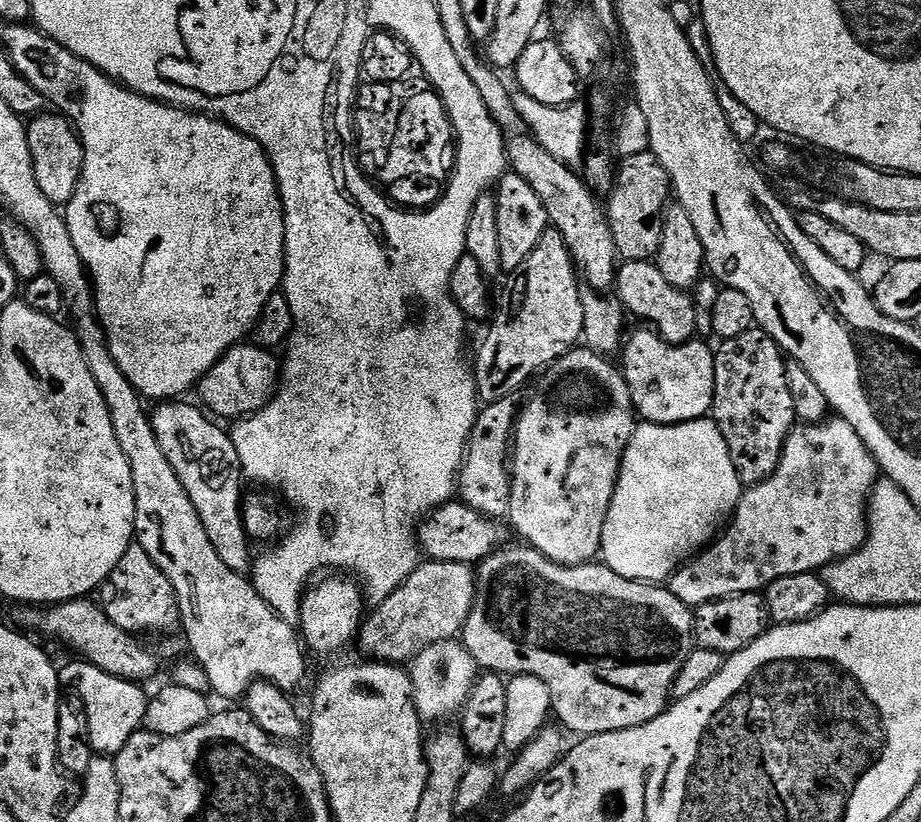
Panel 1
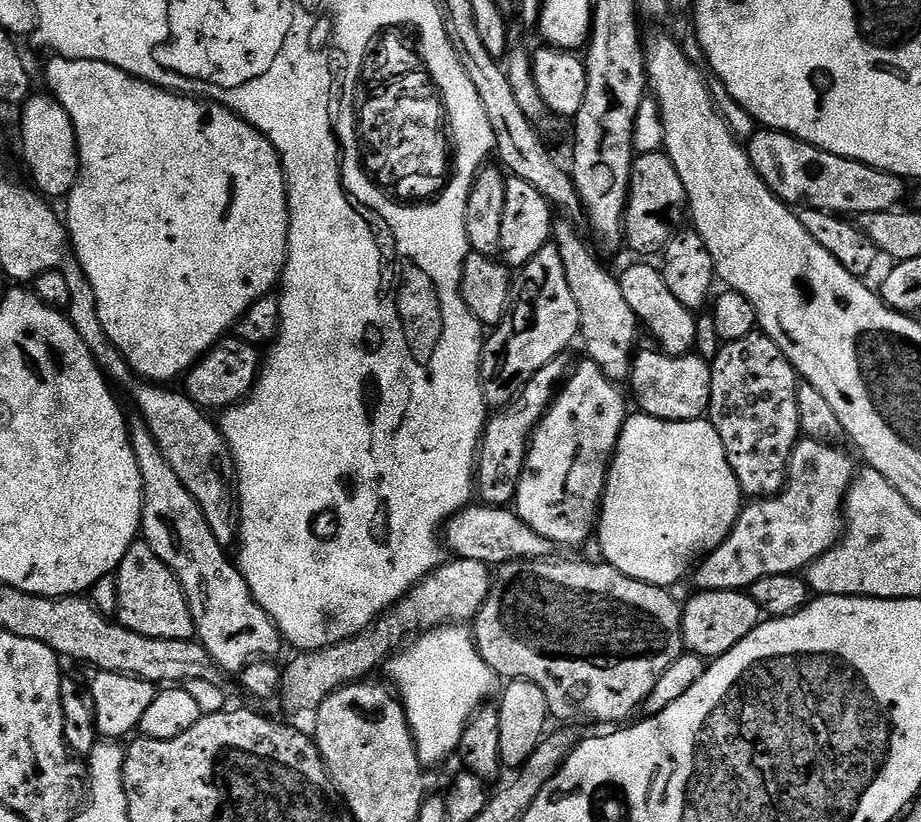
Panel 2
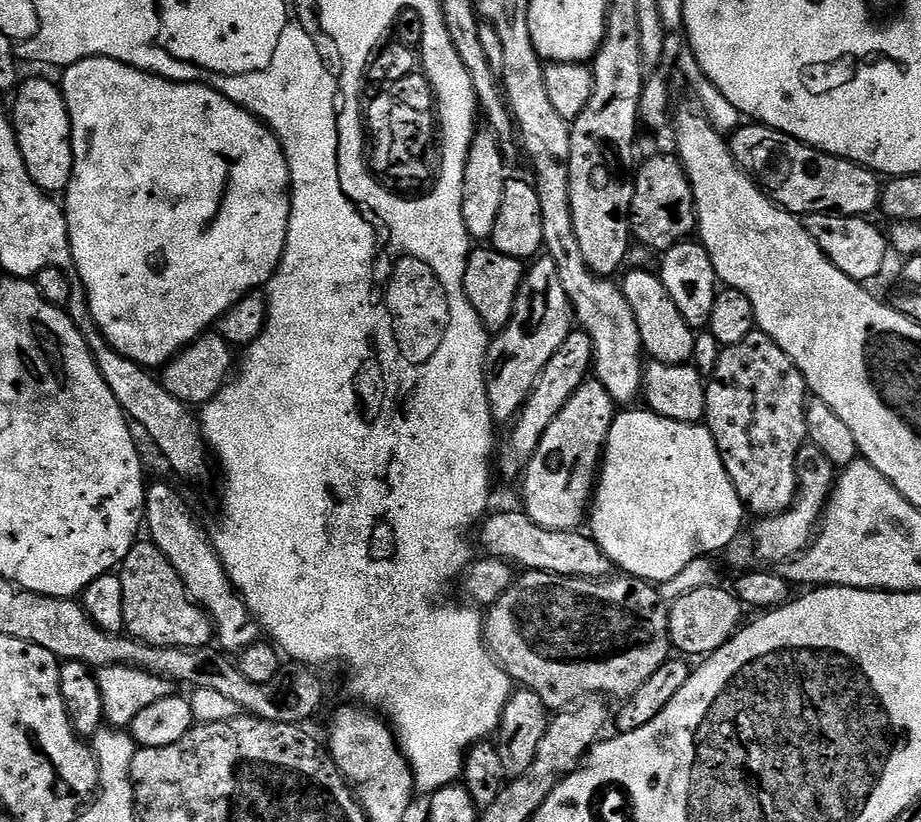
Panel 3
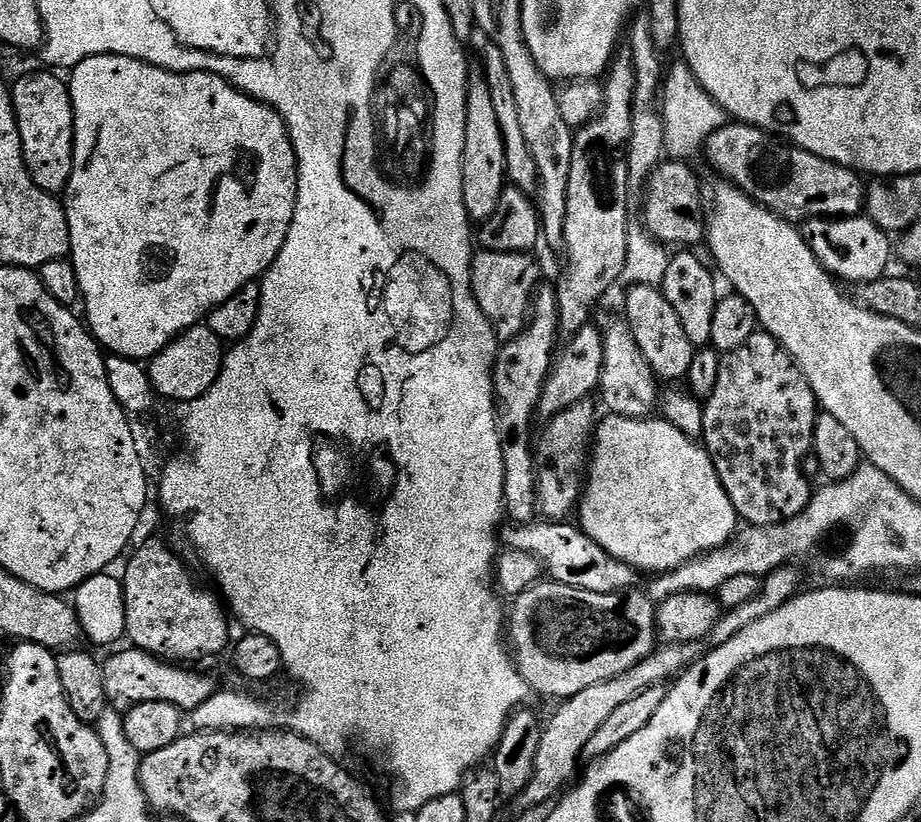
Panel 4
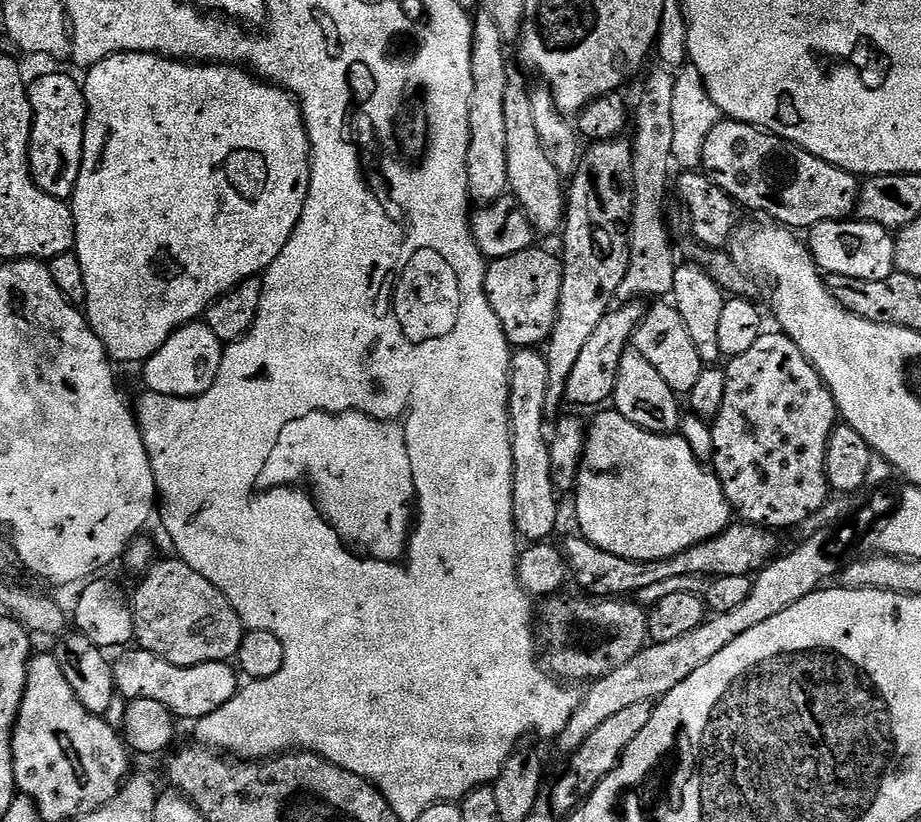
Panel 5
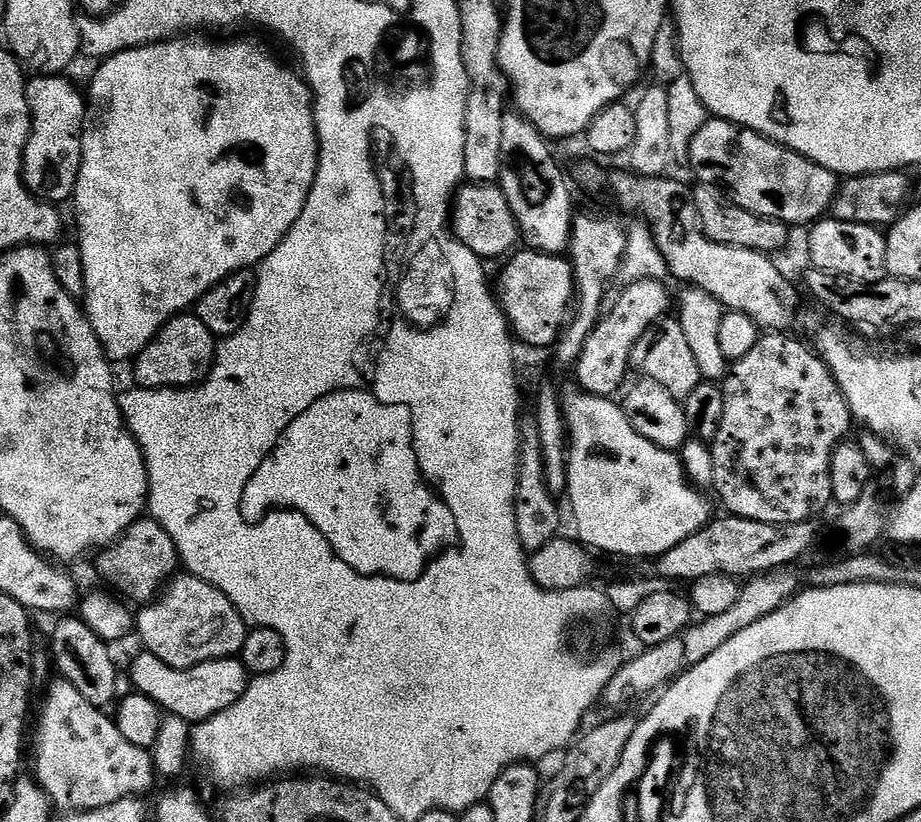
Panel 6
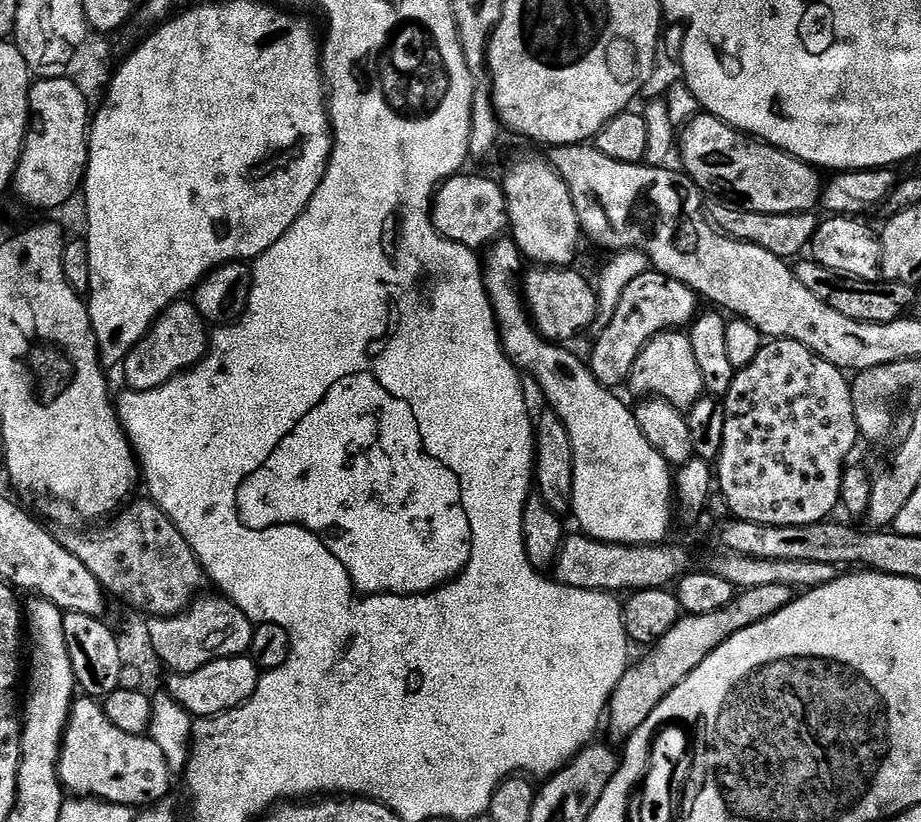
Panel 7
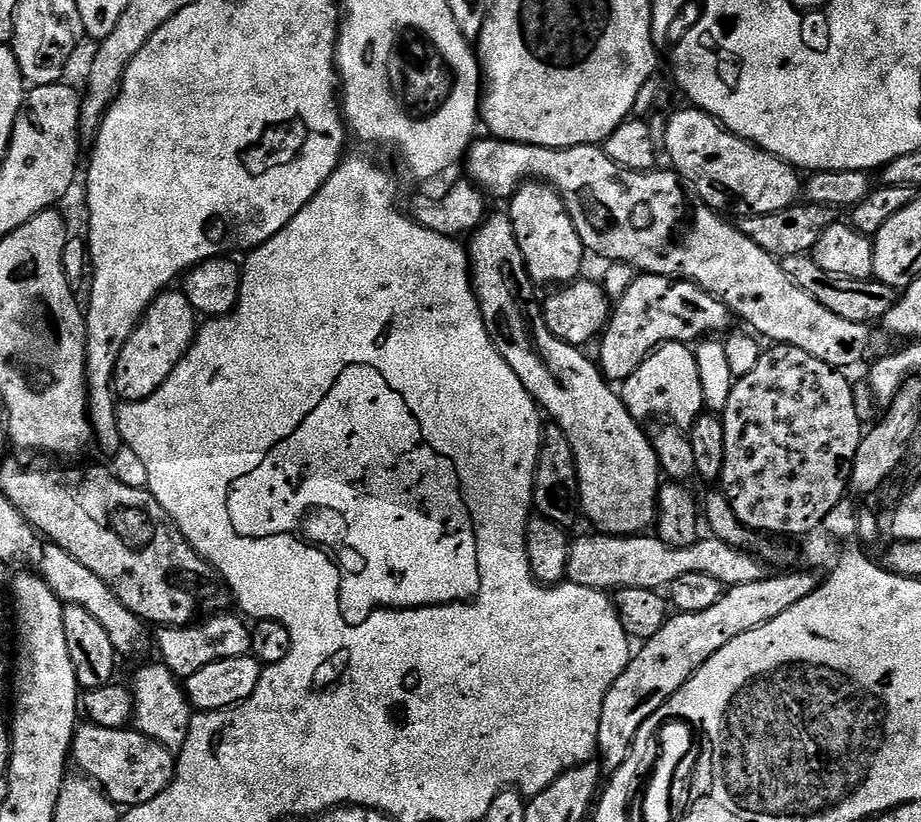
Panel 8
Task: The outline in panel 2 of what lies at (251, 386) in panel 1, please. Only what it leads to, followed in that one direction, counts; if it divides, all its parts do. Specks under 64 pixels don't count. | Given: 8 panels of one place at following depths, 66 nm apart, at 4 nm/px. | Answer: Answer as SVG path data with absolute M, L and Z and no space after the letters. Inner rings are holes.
M225 338L211 348L183 377L182 386L186 395L203 410L217 408L223 410L239 404L251 393L260 375L262 356L257 345L248 344L239 338Z

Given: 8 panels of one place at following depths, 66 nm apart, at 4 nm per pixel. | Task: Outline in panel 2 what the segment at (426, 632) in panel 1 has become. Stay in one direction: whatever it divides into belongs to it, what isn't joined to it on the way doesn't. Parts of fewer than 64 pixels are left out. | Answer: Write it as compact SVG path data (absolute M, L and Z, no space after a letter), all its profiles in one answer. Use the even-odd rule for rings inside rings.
M452 558L441 563L430 575L409 590L403 600L376 619L372 627L340 644L320 648L317 652L295 653L296 657L282 668L282 701L288 712L315 713L330 694L345 684L363 681L375 668L383 669L410 638L445 624L467 625L475 621L482 602L486 602L492 585L493 569L482 562Z

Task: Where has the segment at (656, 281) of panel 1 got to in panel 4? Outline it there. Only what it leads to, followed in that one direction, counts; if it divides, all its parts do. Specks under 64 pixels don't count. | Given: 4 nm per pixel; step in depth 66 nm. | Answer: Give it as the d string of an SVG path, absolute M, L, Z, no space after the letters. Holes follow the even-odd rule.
M631 285L627 292L628 301L624 304L625 310L628 311L626 319L632 327L632 333L642 354L646 354L646 362L650 362L650 366L661 381L683 381L687 377L691 363L694 362L698 348L690 338L686 338L686 330L682 330L682 318L674 314L674 306L666 302L664 293L659 287Z

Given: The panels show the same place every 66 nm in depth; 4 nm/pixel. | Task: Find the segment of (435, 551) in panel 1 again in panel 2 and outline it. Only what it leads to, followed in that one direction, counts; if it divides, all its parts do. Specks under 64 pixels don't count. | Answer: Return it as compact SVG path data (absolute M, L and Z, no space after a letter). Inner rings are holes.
M473 502L454 513L442 529L442 540L453 557L489 566L512 564L515 560L546 560L554 552L554 545L542 534L530 530L511 507L483 502Z

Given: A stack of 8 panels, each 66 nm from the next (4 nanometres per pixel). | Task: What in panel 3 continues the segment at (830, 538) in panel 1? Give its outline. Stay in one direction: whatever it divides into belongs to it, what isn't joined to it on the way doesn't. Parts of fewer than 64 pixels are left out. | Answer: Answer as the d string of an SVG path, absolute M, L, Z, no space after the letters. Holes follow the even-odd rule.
M805 446L796 459L796 500L777 516L766 516L755 521L752 529L741 531L727 549L726 557L736 570L760 570L765 566L780 566L795 561L814 539L814 533L828 505L828 493L834 483L834 467L822 450Z

